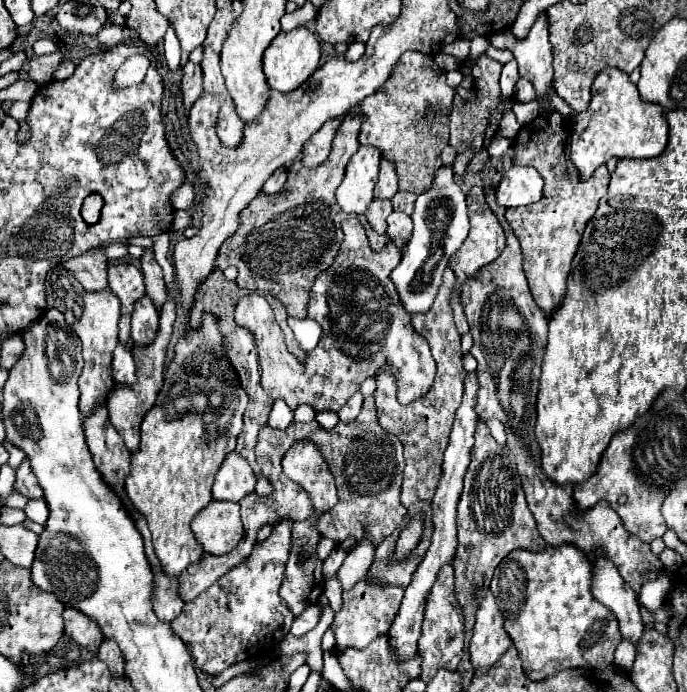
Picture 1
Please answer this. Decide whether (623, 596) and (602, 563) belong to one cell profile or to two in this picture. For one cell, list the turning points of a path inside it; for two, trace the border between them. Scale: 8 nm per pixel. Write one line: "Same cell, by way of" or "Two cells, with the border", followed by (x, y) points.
Same cell, by way of (606, 584)

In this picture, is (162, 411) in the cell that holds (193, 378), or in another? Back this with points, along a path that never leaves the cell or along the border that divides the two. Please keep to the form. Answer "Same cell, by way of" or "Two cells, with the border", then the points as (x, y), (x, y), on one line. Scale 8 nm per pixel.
Same cell, by way of (189, 387)

